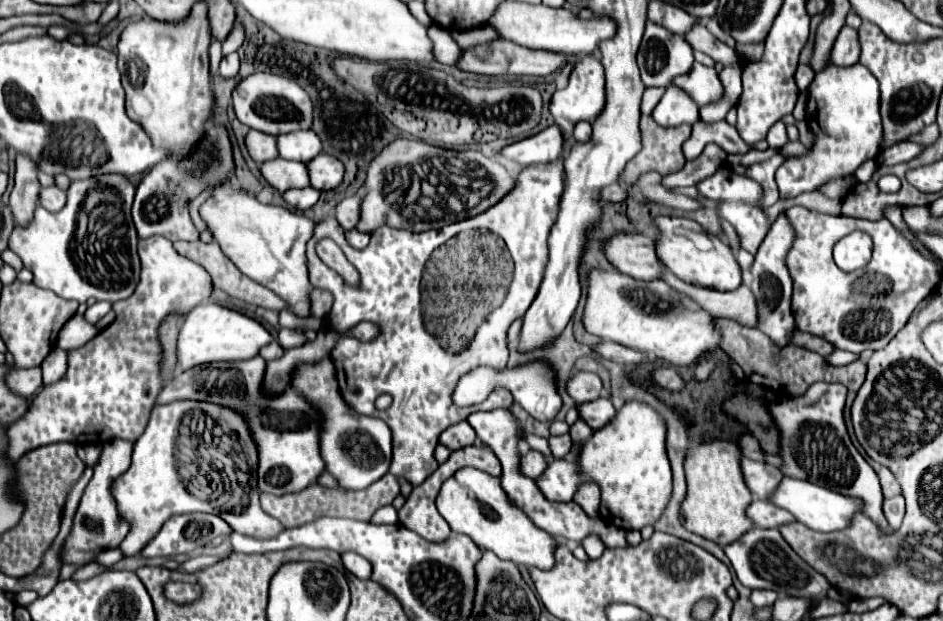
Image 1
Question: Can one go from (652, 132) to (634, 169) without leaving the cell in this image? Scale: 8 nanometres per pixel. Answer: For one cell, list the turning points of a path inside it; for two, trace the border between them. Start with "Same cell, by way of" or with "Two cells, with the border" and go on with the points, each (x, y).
Same cell, by way of (636, 169)

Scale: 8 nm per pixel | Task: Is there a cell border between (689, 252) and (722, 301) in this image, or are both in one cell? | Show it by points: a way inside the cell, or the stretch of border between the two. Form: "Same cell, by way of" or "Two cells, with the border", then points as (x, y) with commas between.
Two cells, with the border (666, 269), (675, 274), (677, 278), (689, 284), (712, 288), (713, 290), (731, 291), (740, 287), (744, 281)

